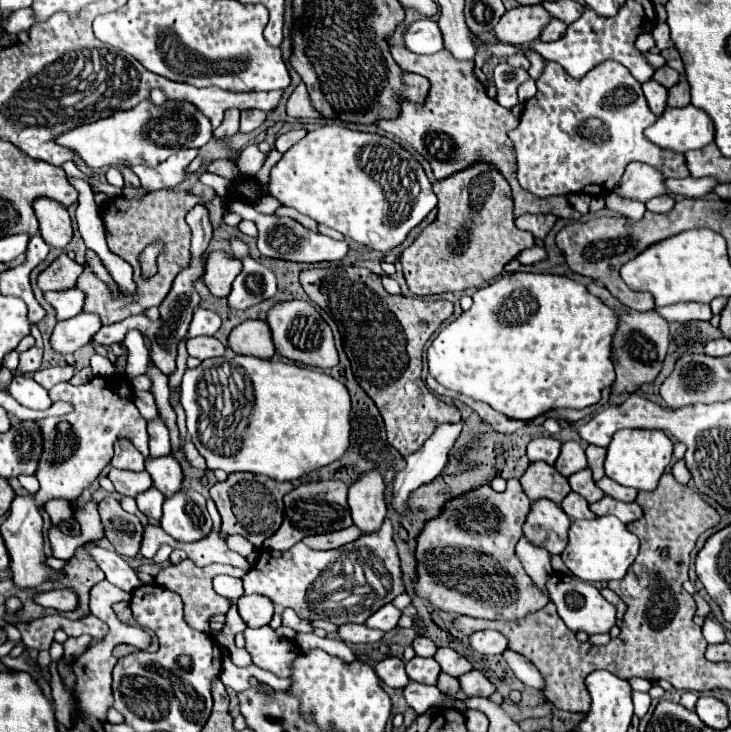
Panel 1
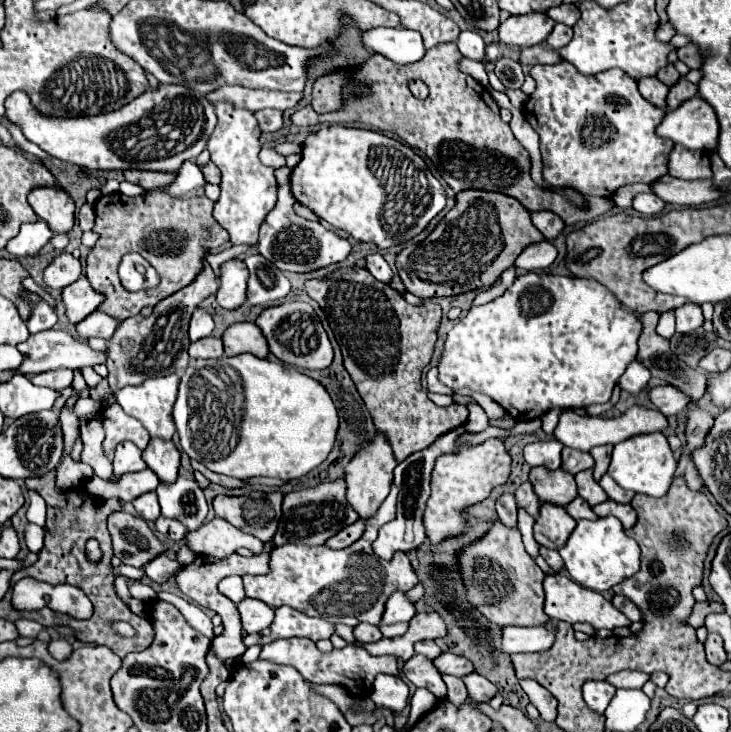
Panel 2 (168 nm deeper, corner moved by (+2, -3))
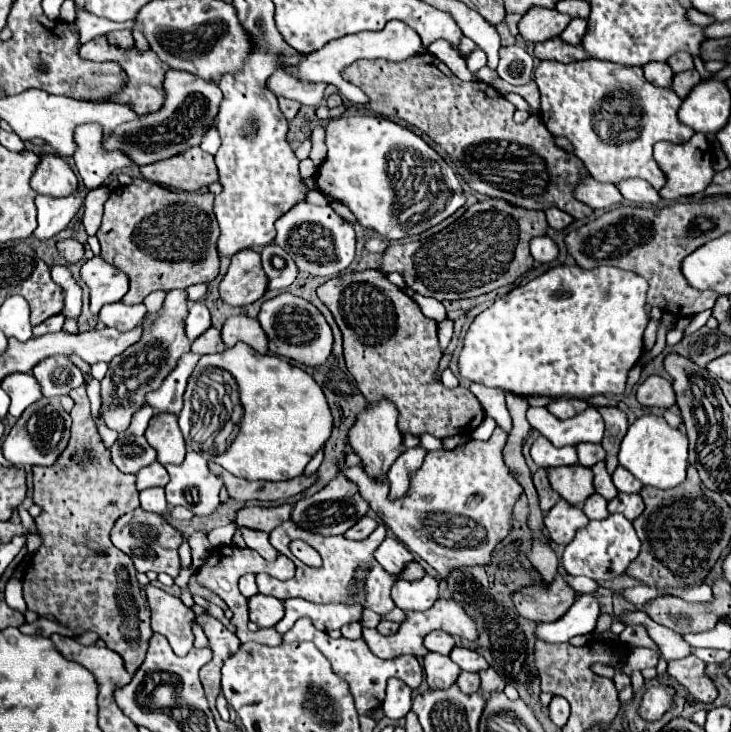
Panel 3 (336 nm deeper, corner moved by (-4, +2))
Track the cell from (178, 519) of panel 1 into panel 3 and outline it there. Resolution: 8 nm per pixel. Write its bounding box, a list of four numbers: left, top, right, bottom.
[165,451,221,517]

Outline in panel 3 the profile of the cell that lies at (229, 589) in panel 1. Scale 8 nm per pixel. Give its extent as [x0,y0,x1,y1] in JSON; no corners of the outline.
[239,575,257,599]

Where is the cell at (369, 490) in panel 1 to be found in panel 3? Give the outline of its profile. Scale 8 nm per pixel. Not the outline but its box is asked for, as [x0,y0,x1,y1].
[349,401,403,481]

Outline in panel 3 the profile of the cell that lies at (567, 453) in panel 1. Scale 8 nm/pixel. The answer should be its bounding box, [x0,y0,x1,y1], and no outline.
[577,443,605,467]

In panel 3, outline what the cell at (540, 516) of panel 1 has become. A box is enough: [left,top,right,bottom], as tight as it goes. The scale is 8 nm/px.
[545,499,589,545]

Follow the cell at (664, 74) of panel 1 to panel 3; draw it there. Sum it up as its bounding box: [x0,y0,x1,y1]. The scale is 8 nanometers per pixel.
[669,53,693,73]

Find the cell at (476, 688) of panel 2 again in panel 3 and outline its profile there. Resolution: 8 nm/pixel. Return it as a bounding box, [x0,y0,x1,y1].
[479,667,505,695]

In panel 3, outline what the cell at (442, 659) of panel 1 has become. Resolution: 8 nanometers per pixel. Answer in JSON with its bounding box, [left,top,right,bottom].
[449,647,489,671]

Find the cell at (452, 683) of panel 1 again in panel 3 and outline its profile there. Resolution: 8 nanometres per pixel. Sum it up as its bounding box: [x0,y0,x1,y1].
[457,671,479,693]

